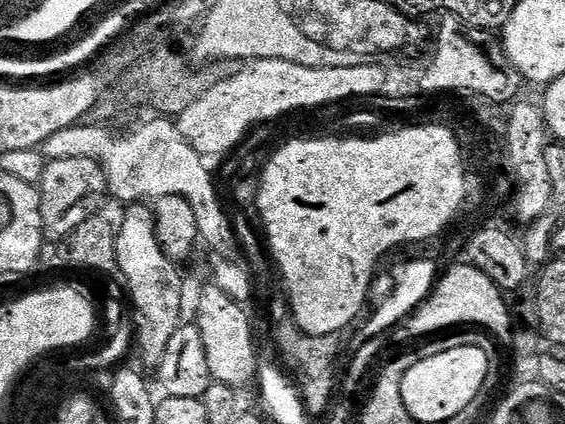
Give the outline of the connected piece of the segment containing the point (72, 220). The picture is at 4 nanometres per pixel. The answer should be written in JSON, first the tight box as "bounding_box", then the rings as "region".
{"bounding_box":[39,158,109,242],"region":[[[59,158],[46,163],[39,191],[46,241],[65,242],[75,226],[102,211],[104,204],[101,203],[109,196],[109,179],[101,165],[91,158]]]}

